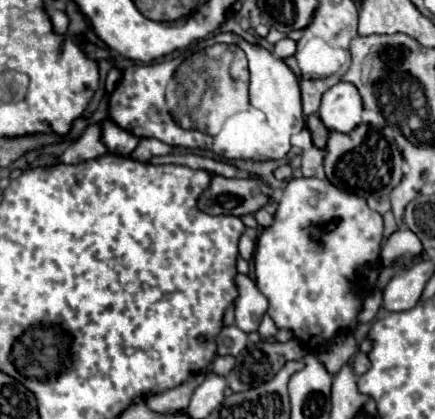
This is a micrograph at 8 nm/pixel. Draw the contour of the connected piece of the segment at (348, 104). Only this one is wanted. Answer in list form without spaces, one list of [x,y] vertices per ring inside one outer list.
[[[348,82],[332,86],[322,98],[318,116],[328,130],[352,132],[352,128],[362,122],[362,98],[358,88]]]

